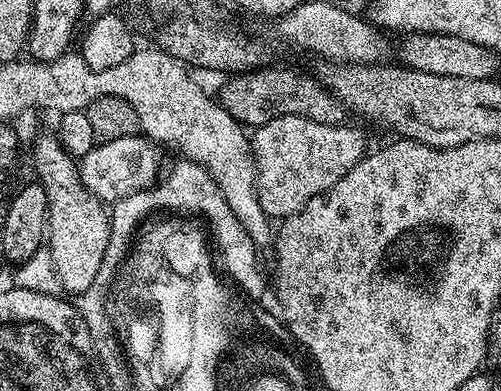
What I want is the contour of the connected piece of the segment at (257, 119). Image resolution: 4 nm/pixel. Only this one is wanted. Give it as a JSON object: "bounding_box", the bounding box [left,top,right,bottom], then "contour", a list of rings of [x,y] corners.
{"bounding_box":[219,66,347,129],"contour":[[[262,66],[260,69],[234,74],[221,87],[219,102],[223,109],[227,111],[245,129],[256,129],[267,125],[267,121],[275,121],[275,117],[307,117],[316,123],[326,123],[332,127],[344,124],[347,112],[335,96],[330,93],[322,83],[317,80],[316,74],[305,71],[296,71],[293,67],[269,67]]]}

